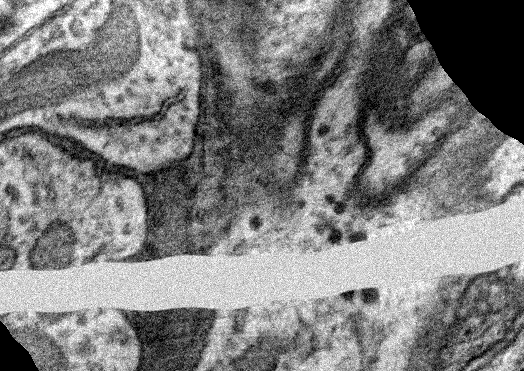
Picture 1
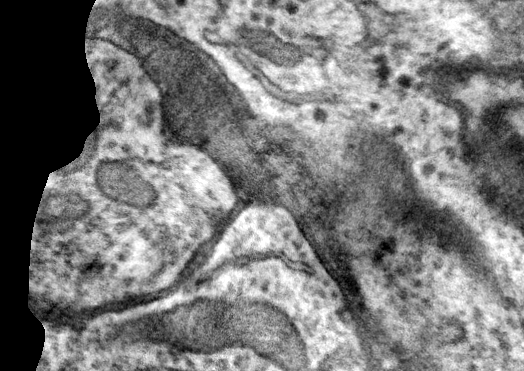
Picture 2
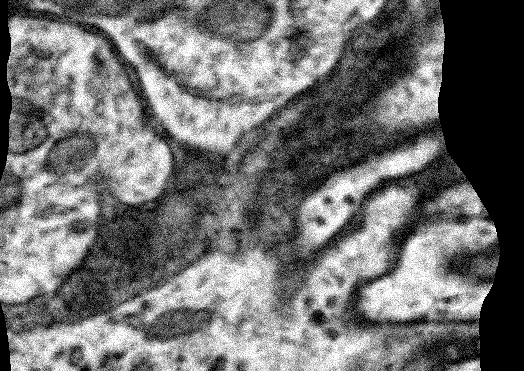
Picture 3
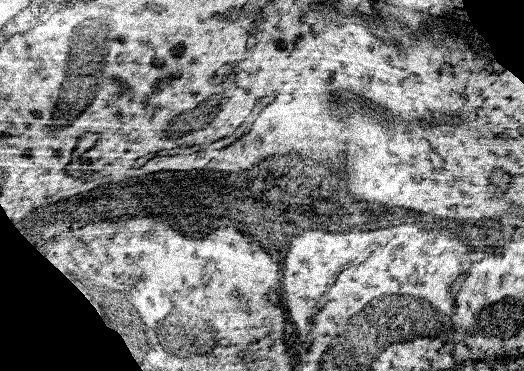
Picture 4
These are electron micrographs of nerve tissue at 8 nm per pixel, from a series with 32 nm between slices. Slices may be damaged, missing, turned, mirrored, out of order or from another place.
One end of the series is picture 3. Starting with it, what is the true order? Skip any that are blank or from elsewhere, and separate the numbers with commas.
3, 1, 2, 4

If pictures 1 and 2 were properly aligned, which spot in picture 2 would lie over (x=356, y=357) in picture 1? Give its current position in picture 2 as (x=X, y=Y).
(x=354, y=14)

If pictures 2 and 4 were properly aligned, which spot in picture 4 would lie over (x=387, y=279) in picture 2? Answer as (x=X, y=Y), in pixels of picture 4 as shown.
(x=432, y=184)

